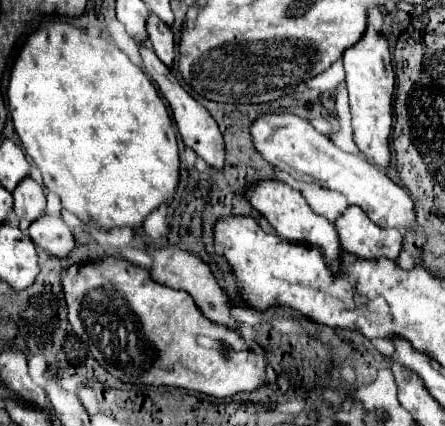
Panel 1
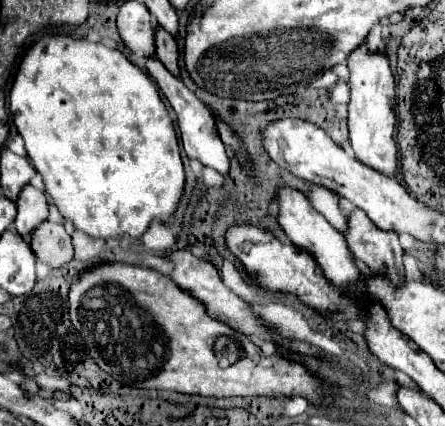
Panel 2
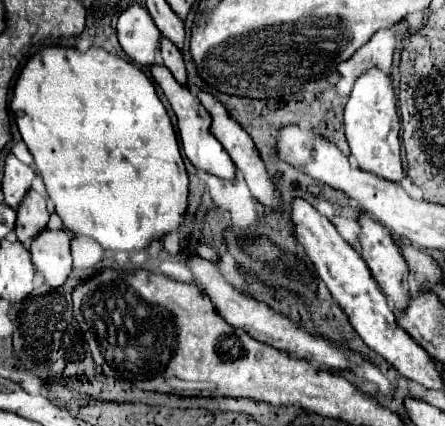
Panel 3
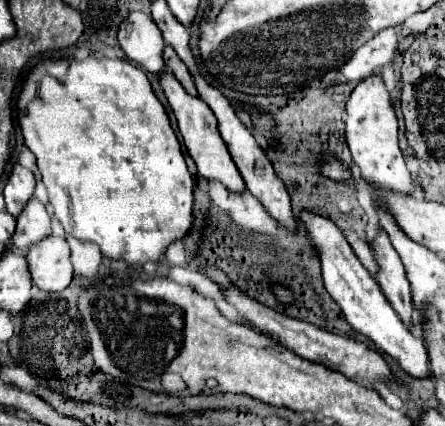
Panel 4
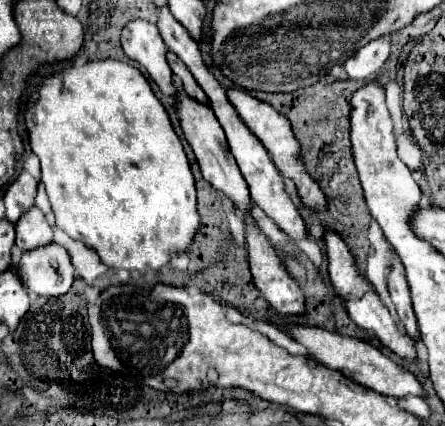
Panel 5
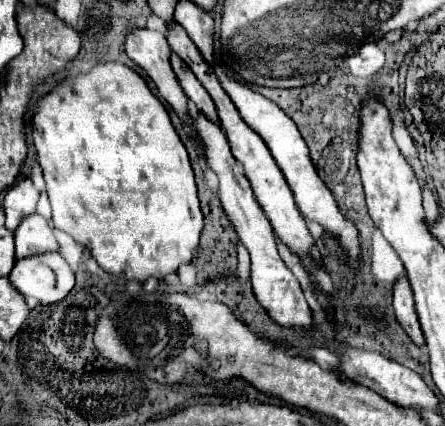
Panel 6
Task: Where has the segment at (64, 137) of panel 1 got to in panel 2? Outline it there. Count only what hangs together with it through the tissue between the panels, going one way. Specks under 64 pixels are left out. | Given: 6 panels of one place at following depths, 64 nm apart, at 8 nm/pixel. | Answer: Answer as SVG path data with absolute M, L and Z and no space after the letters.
M44 36L38 40L22 58L18 74L14 78L12 90L10 90L10 112L14 116L14 124L24 138L26 152L34 164L34 168L42 174L46 192L52 196L54 204L58 206L60 214L74 224L76 230L82 230L88 236L100 236L104 240L122 240L126 234L132 240L140 240L142 234L148 230L148 226L158 220L158 222L168 222L172 214L176 212L182 192L184 192L184 166L180 158L180 148L174 132L174 124L166 112L164 102L160 100L160 94L154 86L154 82L148 78L146 72L136 68L122 52L110 50L104 44L88 42L88 40L74 40L68 36Z

